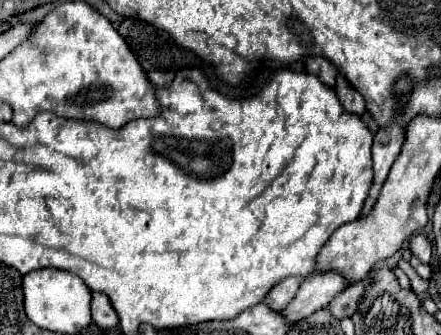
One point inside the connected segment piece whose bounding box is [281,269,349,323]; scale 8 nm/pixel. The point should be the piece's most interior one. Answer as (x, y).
(316, 291)

